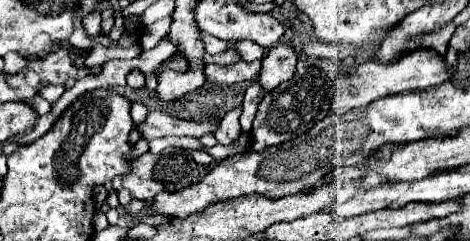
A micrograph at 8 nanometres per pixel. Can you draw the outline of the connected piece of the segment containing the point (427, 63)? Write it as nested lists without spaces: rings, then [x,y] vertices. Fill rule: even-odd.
[[[421,47],[419,51],[411,51],[411,53],[403,55],[403,59],[397,59],[395,63],[387,63],[387,65],[379,63],[379,61],[367,61],[367,63],[359,65],[355,71],[351,71],[349,75],[341,75],[335,81],[339,93],[333,97],[333,113],[343,115],[353,107],[359,109],[375,99],[381,99],[383,95],[427,89],[427,87],[441,85],[447,79],[449,79],[449,75],[447,75],[447,67],[443,63],[443,57],[437,51],[425,49],[425,47]]]

